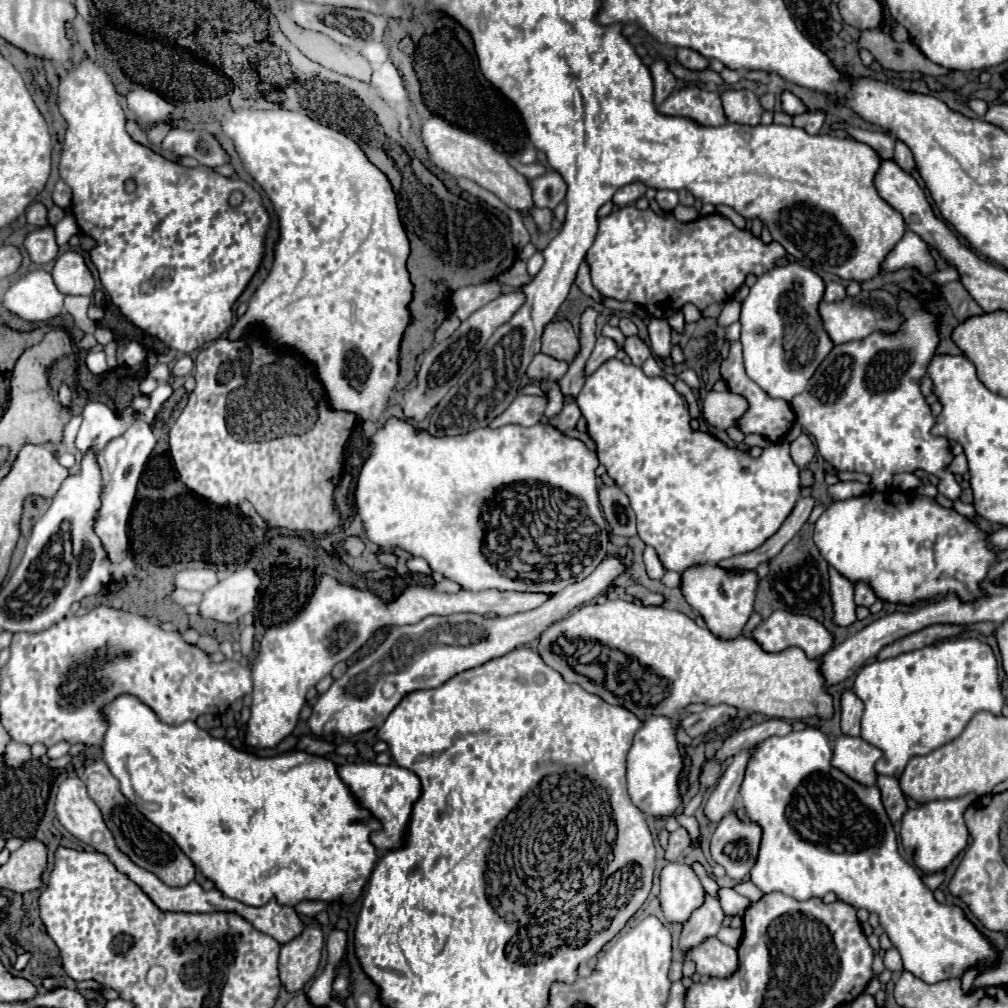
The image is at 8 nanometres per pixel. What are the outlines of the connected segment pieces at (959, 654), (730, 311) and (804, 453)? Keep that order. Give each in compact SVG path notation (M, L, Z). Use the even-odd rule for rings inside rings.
M949 638L861 668L855 692L841 694L841 730L849 736L861 732L863 740L881 748L883 756L875 764L877 774L899 778L909 758L929 754L957 738L979 710L999 716L1003 704L991 646L977 638Z
M727 300L723 306L723 312L719 316L719 324L721 326L729 326L731 322L739 320L739 312L741 312L741 304L737 300Z
M801 434L797 440L791 442L791 458L799 468L805 468L813 456L815 456L815 446L807 434Z

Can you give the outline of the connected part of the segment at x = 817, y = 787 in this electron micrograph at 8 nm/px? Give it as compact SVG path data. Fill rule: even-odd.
M807 728L759 742L747 762L739 796L749 818L759 822L763 828L759 858L751 870L751 882L763 894L783 892L795 900L809 900L823 898L827 892L833 892L837 900L851 904L855 910L865 908L875 912L881 928L899 950L903 968L929 984L945 978L961 978L965 968L975 964L991 964L997 960L997 950L965 918L963 910L957 906L939 904L933 898L933 892L923 884L917 870L901 858L893 824L881 804L879 788L863 786L833 768L831 748L821 730Z

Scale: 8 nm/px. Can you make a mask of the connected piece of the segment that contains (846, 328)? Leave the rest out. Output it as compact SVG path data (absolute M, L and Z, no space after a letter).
M861 290L857 296L847 296L841 302L831 302L827 304L825 300L819 302L819 316L823 320L823 328L827 336L833 340L833 344L843 344L851 340L863 340L867 334L875 330L885 330L885 332L895 332L903 318L897 312L897 300L891 292L885 290Z

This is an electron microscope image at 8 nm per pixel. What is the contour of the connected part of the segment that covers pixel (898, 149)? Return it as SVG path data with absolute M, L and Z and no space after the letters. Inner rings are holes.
M895 142L895 154L893 154L895 162L905 170L905 172L913 172L915 170L915 160L911 150L903 144L903 142Z

